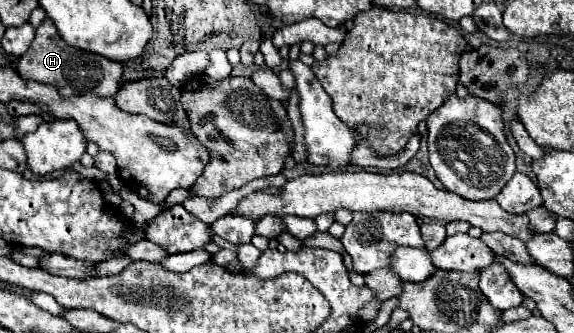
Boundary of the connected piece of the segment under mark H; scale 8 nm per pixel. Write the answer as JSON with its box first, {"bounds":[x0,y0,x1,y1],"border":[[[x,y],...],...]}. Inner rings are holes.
{"bounds":[18,17,122,97],"border":[[[46,17],[42,25],[36,29],[36,37],[30,49],[18,61],[18,75],[22,79],[32,79],[48,85],[56,85],[62,97],[68,95],[86,95],[98,93],[100,97],[114,97],[118,93],[118,83],[122,79],[122,63],[106,59],[96,53],[88,53],[76,47],[70,47],[58,35],[54,23]],[[76,55],[76,59],[74,59]]]}

